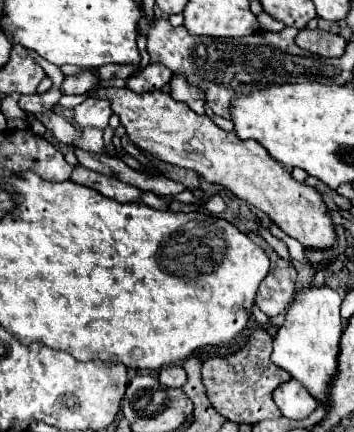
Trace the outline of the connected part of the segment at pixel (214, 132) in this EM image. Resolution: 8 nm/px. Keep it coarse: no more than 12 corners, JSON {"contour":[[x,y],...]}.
{"contour":[[97,88],[143,152],[337,244],[323,196],[161,90]]}

